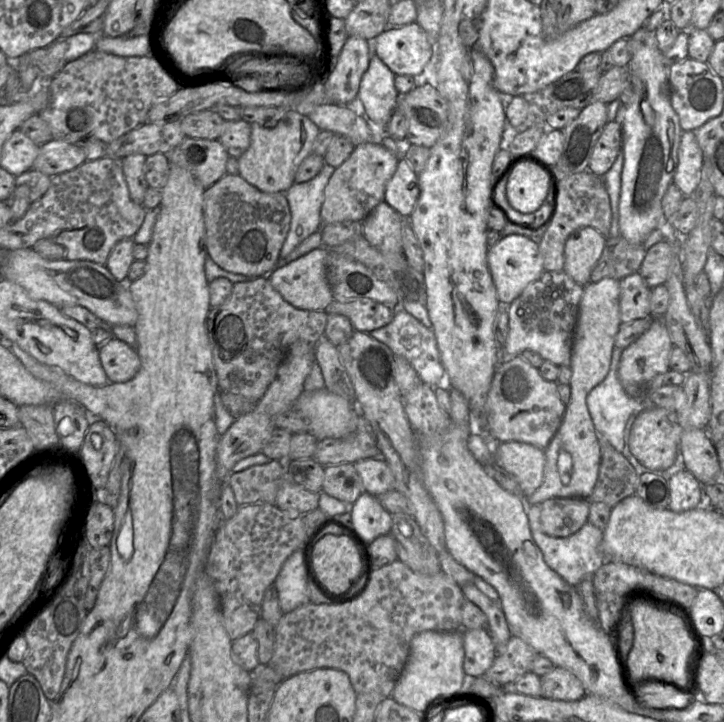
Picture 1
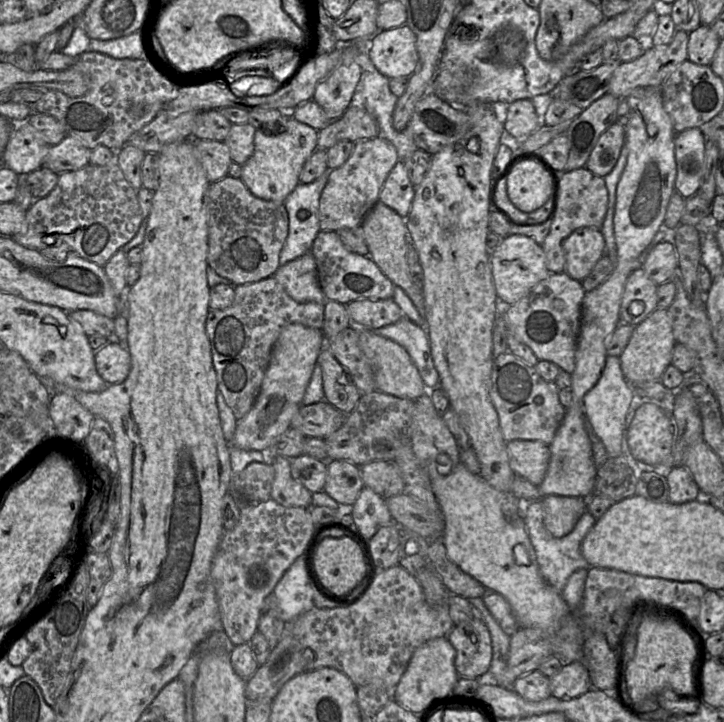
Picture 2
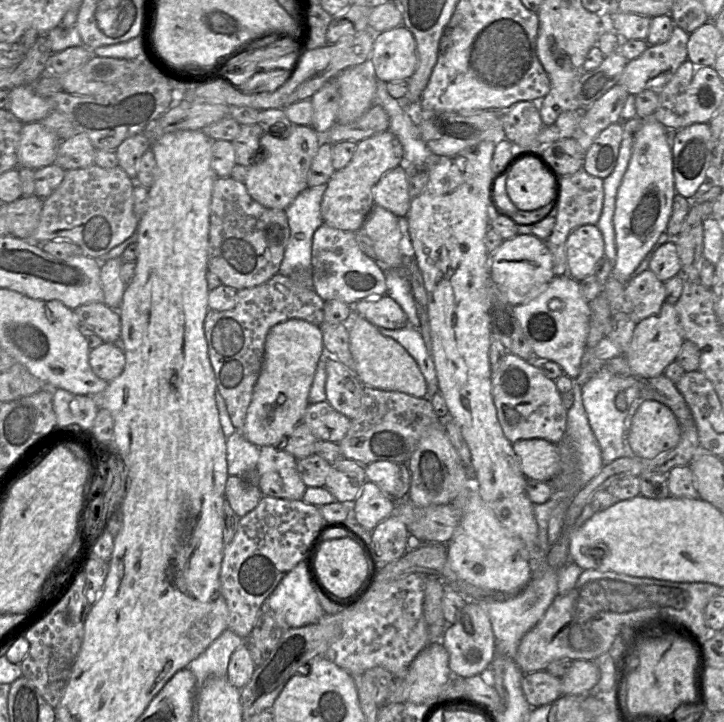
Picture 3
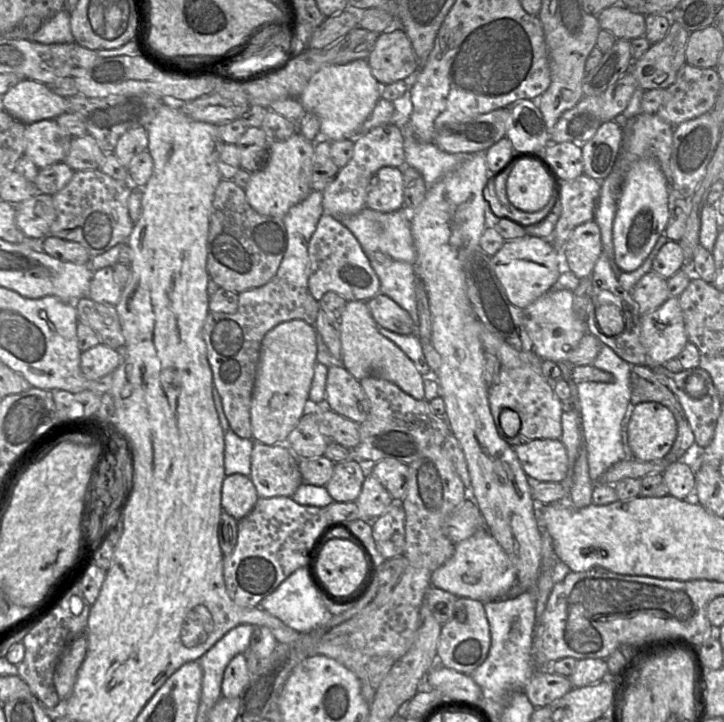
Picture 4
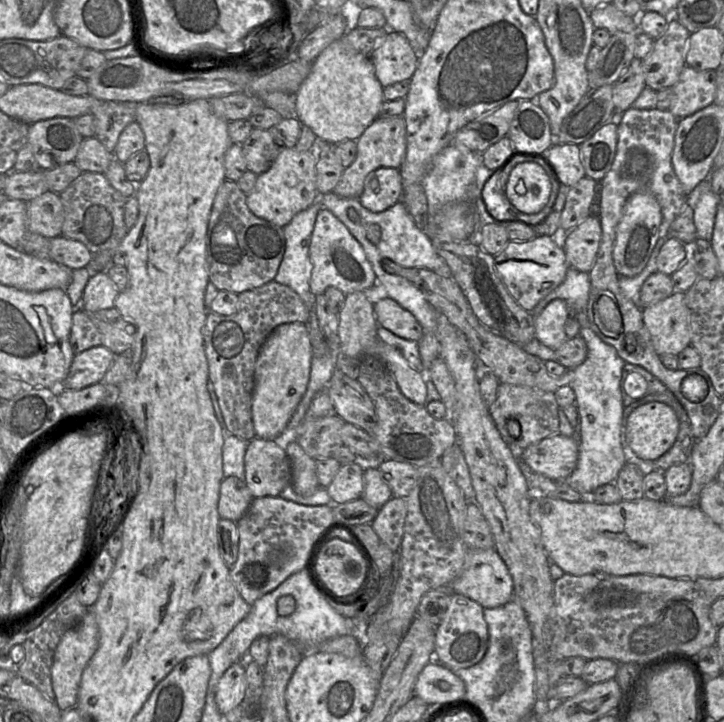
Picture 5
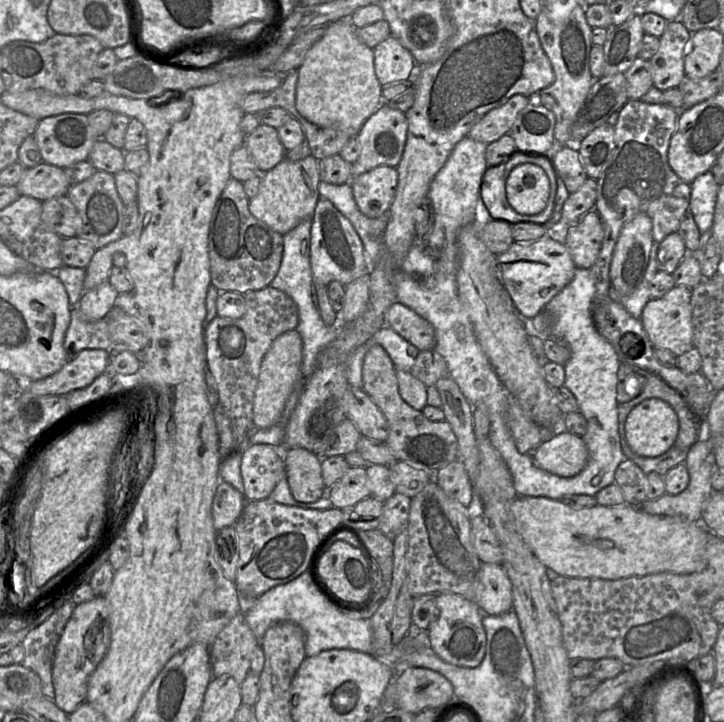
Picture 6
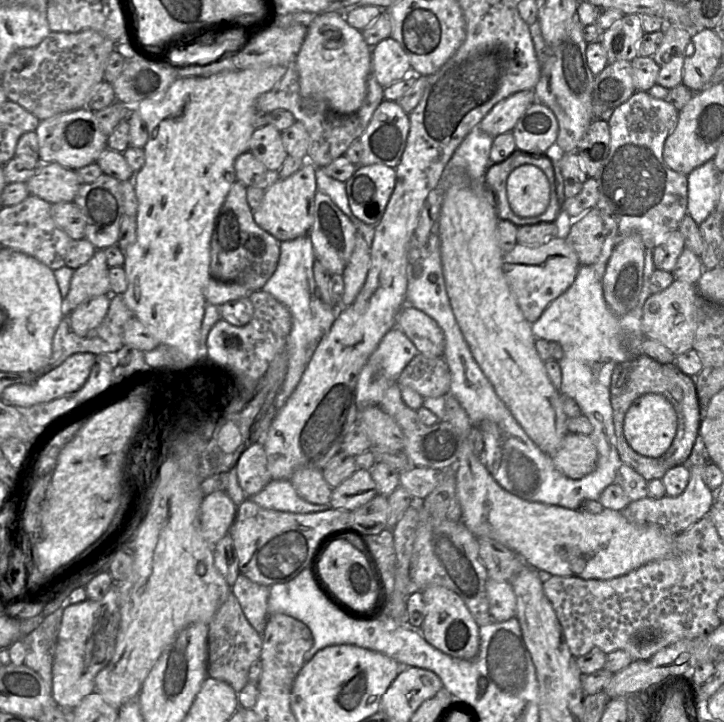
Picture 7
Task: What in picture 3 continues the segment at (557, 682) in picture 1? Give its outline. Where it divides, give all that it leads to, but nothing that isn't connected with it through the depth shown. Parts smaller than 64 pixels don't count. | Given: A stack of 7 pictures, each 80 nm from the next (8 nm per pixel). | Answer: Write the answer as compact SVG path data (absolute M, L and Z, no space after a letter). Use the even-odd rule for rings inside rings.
M573 660L569 671L561 678L563 695L588 695L600 679L600 670L592 660Z

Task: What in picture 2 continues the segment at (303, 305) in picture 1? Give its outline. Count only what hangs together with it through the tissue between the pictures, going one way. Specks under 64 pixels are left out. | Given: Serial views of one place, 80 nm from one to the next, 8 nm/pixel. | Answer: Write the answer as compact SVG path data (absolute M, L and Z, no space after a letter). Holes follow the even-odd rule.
M311 252L279 266L273 276L297 302L326 302L318 279L316 261Z

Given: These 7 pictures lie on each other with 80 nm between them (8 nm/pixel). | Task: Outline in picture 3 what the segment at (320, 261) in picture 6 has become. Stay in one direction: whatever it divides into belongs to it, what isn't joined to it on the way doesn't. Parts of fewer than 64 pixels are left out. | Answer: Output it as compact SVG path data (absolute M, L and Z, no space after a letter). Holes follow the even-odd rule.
M323 223L314 233L311 251L313 289L324 300L340 300L348 305L365 298L374 299L387 292L385 270L358 246L355 232L333 228Z

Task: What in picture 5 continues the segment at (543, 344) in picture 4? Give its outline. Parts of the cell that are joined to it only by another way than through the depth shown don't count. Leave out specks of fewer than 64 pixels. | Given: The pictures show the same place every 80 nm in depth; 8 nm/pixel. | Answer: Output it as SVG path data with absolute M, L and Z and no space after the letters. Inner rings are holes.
M561 299L551 301L534 318L535 338L553 351L557 350L568 340L565 333L568 318L566 302Z

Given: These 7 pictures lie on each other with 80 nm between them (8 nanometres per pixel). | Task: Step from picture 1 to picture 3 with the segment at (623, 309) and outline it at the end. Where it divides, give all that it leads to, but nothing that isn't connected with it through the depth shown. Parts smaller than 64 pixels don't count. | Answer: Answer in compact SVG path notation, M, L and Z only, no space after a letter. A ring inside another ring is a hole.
M647 269L631 278L625 285L625 300L630 306L629 318L639 323L657 314L666 302L665 282Z

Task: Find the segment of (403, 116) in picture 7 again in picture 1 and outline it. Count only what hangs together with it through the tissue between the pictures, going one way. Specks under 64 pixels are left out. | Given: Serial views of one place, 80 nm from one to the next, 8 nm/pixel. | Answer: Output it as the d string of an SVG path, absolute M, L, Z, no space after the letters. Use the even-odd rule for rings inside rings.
M379 141L355 146L348 159L335 169L325 187L320 212L322 225L344 221L362 222L384 201L386 185L394 175L399 160Z

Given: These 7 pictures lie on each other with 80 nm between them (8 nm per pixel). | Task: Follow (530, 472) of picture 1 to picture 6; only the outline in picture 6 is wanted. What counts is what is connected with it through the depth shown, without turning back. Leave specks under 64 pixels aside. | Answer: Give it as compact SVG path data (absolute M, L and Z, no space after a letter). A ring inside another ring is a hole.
M566 431L543 442L531 457L540 469L561 477L573 477L585 468L588 449L582 437Z

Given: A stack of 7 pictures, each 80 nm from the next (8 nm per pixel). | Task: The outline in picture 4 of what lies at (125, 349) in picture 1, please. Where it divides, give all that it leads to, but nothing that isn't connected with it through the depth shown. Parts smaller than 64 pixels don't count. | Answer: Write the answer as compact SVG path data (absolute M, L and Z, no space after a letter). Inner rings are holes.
M102 343L81 353L80 368L89 380L96 380L112 373L121 364L117 350Z

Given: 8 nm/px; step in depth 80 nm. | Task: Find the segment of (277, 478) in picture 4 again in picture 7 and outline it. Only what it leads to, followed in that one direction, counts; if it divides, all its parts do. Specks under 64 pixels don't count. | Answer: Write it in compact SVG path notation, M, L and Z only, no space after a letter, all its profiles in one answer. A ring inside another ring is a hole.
M252 442L237 460L237 476L247 497L259 493L271 480L262 442Z

